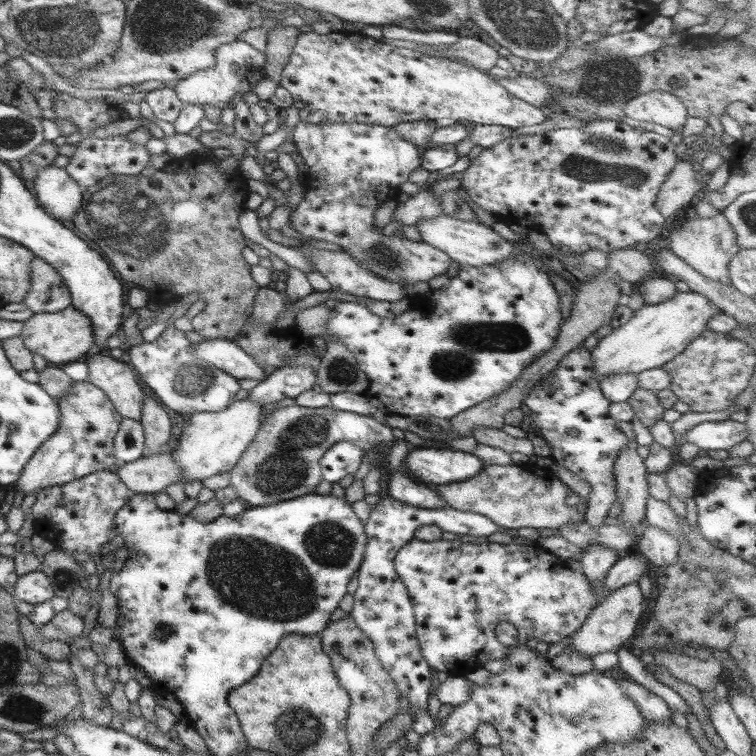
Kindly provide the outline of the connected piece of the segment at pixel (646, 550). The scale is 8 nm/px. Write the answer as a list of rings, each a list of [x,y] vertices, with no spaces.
[[[647,526],[641,537],[636,539],[637,550],[651,562],[652,566],[669,566],[677,563],[678,540],[665,530]]]

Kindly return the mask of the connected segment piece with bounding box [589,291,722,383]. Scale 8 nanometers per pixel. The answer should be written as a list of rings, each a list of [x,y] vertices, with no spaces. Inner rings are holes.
[[[676,292],[671,298],[638,308],[625,324],[612,329],[611,334],[599,339],[591,350],[592,378],[599,383],[609,374],[637,374],[643,370],[663,367],[693,339],[697,338],[707,321],[722,312],[705,296],[695,292]]]

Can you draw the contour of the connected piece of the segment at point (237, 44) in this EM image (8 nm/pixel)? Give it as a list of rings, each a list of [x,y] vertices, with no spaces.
[[[235,39],[229,44],[222,44],[215,49],[215,65],[208,69],[193,72],[185,78],[175,81],[173,90],[182,104],[199,107],[215,106],[223,109],[235,95],[253,93],[253,87],[264,77],[262,68],[265,64],[263,52],[251,47],[244,41]]]

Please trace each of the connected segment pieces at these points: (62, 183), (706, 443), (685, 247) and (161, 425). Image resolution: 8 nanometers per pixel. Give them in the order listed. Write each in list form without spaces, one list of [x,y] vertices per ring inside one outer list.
[[[51,164],[43,168],[29,185],[37,204],[55,220],[71,222],[81,206],[82,189],[65,173]]]
[[[704,421],[688,429],[680,443],[691,442],[701,450],[730,450],[747,438],[747,428],[744,423],[731,421]]]
[[[695,200],[688,203],[683,211],[673,218],[671,228],[663,233],[663,244],[674,256],[681,258],[701,276],[729,285],[727,264],[740,250],[733,229],[721,212],[709,218],[699,216],[695,212],[694,202]]]
[[[145,391],[141,402],[141,424],[144,432],[143,456],[151,456],[165,451],[164,447],[171,438],[171,422],[159,400],[152,393]]]

